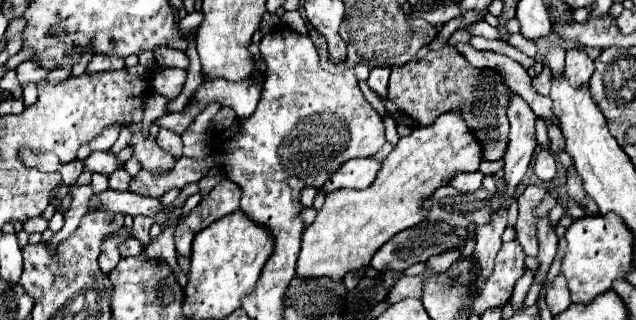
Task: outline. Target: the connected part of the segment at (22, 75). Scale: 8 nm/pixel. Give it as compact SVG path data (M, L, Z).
M26 60L16 68L16 78L20 82L20 86L28 84L28 82L40 82L48 72L42 72L42 68L38 68L38 64L34 64L34 60Z

